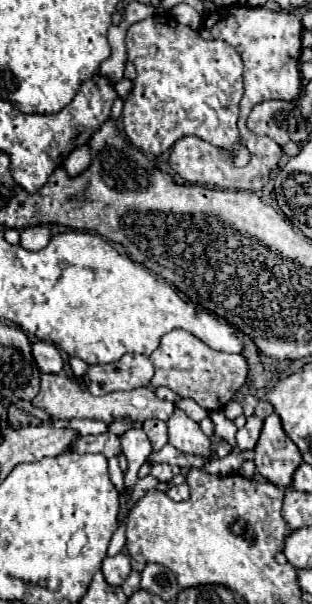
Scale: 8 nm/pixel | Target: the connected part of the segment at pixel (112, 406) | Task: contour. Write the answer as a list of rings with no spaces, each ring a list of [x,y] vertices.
[[[67,373],[41,375],[41,389],[37,397],[33,399],[33,405],[43,409],[51,419],[99,419],[105,423],[113,423],[119,419],[131,419],[135,423],[143,423],[145,419],[167,421],[175,409],[173,403],[157,399],[153,389],[149,387],[139,387],[133,391],[113,391],[113,393],[95,397],[85,387],[81,387],[73,375],[67,375]]]

